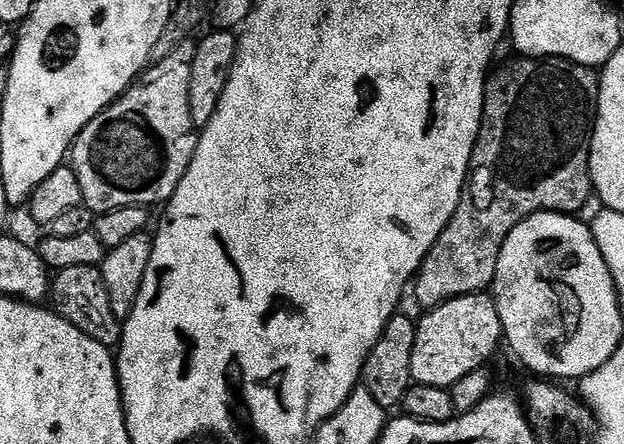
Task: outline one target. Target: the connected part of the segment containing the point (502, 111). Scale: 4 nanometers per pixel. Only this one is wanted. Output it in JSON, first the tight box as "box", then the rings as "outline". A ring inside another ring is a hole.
{"box":[411,56,601,311],"outline":[[[524,56],[514,57],[512,60],[498,65],[488,75],[485,83],[485,103],[483,104],[483,116],[477,143],[473,149],[473,155],[469,161],[469,176],[465,179],[465,187],[459,200],[459,208],[455,208],[455,216],[443,228],[439,240],[433,242],[431,252],[423,260],[421,269],[417,271],[415,281],[411,286],[411,294],[417,297],[422,311],[433,310],[439,304],[447,300],[455,300],[459,296],[479,294],[488,291],[495,280],[495,272],[499,268],[499,252],[503,252],[503,244],[507,235],[514,230],[523,220],[527,220],[532,214],[548,212],[551,214],[576,215],[579,208],[583,208],[590,195],[594,193],[593,177],[589,171],[589,149],[593,143],[593,126],[597,123],[597,101],[601,83],[596,69],[588,66],[580,66],[566,58],[527,58]]]}

